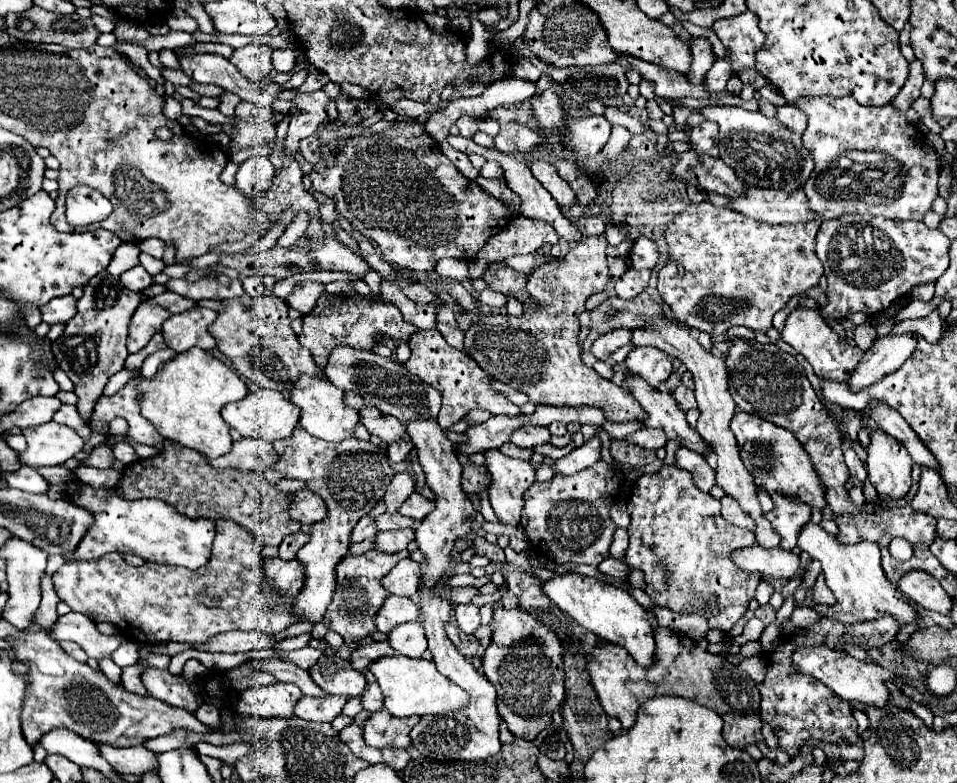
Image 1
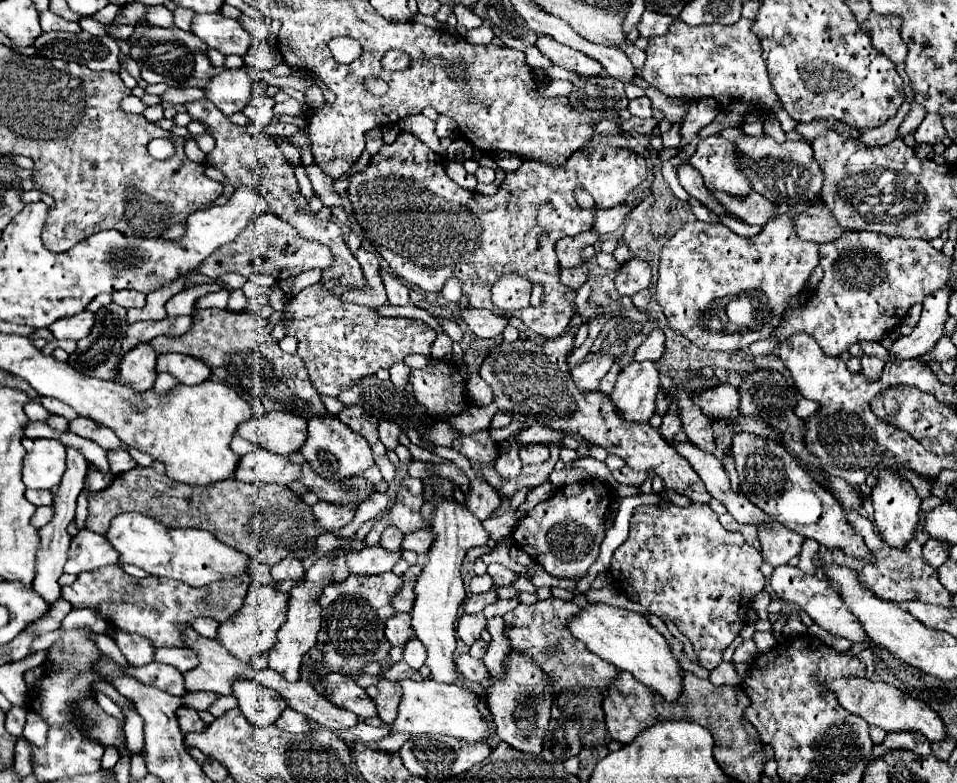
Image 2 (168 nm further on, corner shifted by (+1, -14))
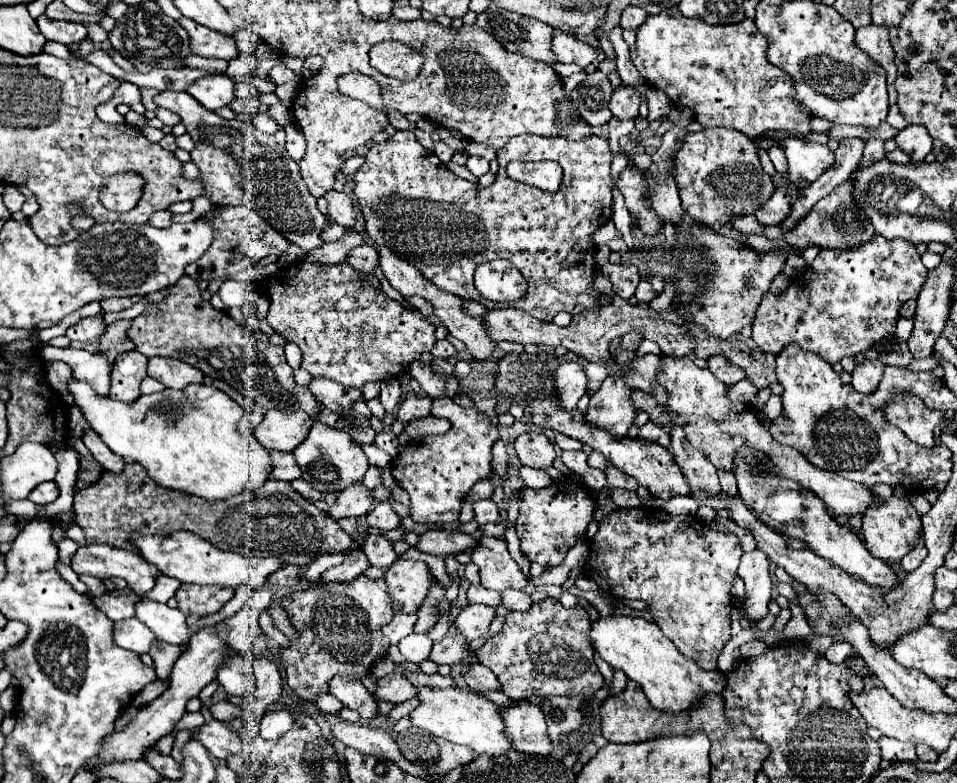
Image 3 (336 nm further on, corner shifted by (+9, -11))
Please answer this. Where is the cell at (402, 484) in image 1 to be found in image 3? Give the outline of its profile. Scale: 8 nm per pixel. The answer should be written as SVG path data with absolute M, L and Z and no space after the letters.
M368 534L362 546L364 554L368 556L372 566L380 566L380 568L390 568L390 564L396 560L396 552L392 548L392 542L386 540L384 536L376 536L376 534Z

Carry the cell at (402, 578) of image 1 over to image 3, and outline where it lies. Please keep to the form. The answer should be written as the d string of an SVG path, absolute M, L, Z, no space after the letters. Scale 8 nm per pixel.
M396 560L384 578L388 580L394 611L404 614L416 612L432 586L432 574L428 566L418 560Z

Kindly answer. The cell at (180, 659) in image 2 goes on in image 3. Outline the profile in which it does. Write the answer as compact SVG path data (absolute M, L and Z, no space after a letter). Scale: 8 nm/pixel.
M156 640L154 648L150 648L150 656L154 660L154 670L160 678L162 684L168 684L170 682L170 672L172 672L172 666L174 666L174 660L178 660L178 656L182 654L182 648L180 646L170 646L166 642L160 642Z

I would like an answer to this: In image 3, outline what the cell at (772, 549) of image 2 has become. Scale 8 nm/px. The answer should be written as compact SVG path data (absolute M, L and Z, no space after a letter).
M756 548L754 552L746 552L738 566L738 574L746 584L744 594L744 614L748 620L760 620L768 614L768 602L772 594L772 576L770 576L770 560L766 552Z

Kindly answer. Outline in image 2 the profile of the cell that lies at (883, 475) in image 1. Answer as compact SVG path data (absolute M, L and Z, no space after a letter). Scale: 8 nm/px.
M890 469L880 471L878 485L872 489L872 505L874 505L874 525L880 533L880 537L890 547L906 547L908 541L914 539L920 525L920 503L922 499L914 491L914 487L908 481L902 481L898 475L892 475Z

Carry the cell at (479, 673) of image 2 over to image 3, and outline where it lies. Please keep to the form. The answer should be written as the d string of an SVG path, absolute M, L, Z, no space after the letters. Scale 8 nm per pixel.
M466 664L464 666L464 680L466 684L474 690L474 692L486 692L486 690L494 690L494 688L500 688L500 682L496 680L494 672L490 672L490 668L486 668L484 664Z

